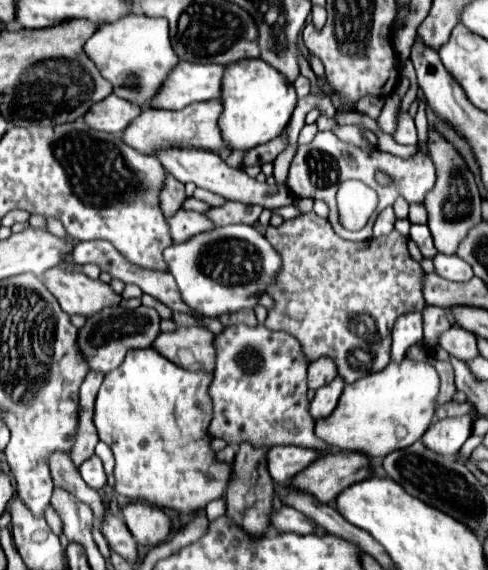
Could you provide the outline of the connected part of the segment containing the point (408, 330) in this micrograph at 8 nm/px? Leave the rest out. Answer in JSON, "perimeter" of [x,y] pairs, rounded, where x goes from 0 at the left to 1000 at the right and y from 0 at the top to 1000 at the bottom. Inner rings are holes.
{"perimeter":[[[838,547],[838,551],[818,554],[818,561],[805,572],[801,632],[822,635],[830,628],[830,618],[859,596],[867,596],[867,551]]]}

